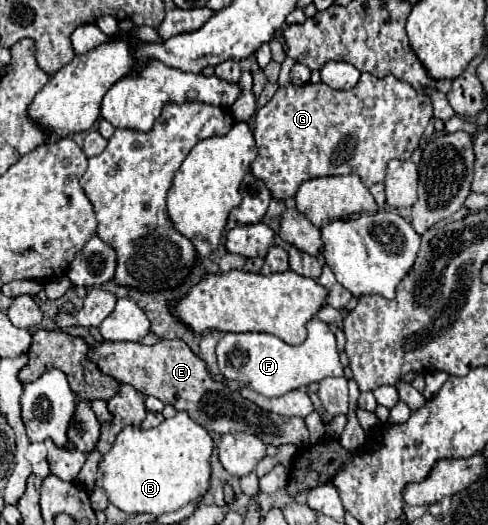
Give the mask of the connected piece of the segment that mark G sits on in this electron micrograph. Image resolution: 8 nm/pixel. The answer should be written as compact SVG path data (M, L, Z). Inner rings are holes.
M364 72L354 90L332 90L322 82L282 86L274 98L256 112L254 118L258 156L252 162L252 172L256 178L264 180L274 198L284 200L292 198L306 178L316 176L338 176L354 172L368 188L376 182L384 182L386 166L390 160L410 160L428 122L432 120L432 102L426 94L418 94L410 84L398 82L394 76L376 78Z

